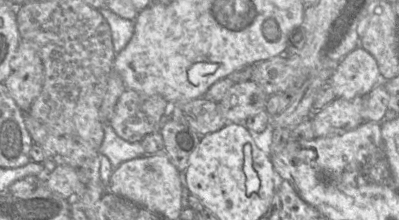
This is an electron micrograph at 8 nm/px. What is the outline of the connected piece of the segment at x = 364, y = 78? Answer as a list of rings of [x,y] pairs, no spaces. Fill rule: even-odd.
[[[359,46],[338,63],[327,83],[336,98],[353,99],[368,94],[381,81],[377,61]]]

